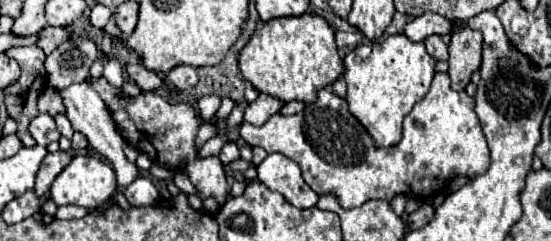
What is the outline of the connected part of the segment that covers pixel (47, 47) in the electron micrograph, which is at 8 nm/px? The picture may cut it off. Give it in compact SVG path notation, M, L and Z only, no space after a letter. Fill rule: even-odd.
M48 26L48 28L44 28L44 30L40 32L38 46L40 46L46 54L50 54L50 52L52 52L60 42L64 42L68 36L70 36L70 32L68 32L66 28L52 28L52 26Z

